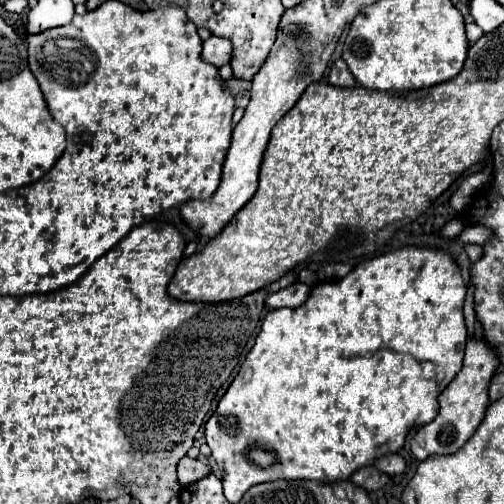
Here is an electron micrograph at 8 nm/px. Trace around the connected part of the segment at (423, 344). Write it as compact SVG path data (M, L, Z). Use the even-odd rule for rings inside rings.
M403 247L385 255L377 255L371 261L359 263L343 279L333 283L319 283L311 289L307 301L295 309L273 309L265 315L261 331L255 337L255 345L245 357L239 373L229 385L227 393L219 399L217 411L209 417L205 425L205 439L211 453L223 471L223 491L227 501L237 503L253 485L277 479L317 479L333 483L339 479L349 479L357 469L373 465L381 455L401 451L407 433L413 427L431 423L437 415L437 395L453 381L463 365L463 351L467 345L467 329L463 321L463 303L467 295L467 285L461 277L461 269L451 253L441 249L425 247Z

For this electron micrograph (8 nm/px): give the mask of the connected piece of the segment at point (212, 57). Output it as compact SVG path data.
M211 35L207 41L203 41L203 53L201 57L215 65L215 67L221 67L225 63L231 61L231 41L229 39L223 39L223 37L215 37Z

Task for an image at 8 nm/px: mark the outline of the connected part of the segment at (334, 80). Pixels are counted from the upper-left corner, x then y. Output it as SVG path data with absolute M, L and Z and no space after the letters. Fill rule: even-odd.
M337 59L329 71L327 81L335 87L353 87L355 85L355 77L351 75L347 63L343 59Z

